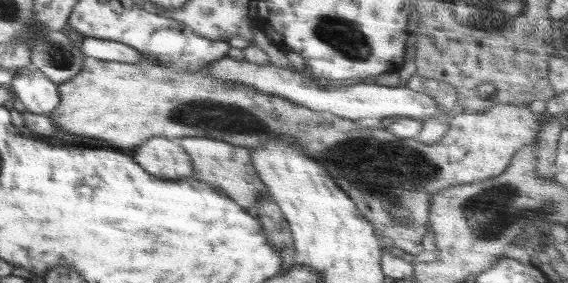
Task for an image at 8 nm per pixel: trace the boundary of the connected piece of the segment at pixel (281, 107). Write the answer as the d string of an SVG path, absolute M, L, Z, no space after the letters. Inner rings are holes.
M84 55L84 67L78 75L58 84L58 93L60 106L48 115L61 133L98 137L116 147L139 146L156 136L166 139L208 137L247 148L266 145L270 139L284 139L296 143L306 155L316 159L332 175L332 181L340 189L350 195L358 211L373 225L382 244L394 246L413 255L424 250L421 239L426 233L431 199L435 193L452 185L478 183L502 175L516 154L515 151L524 145L535 145L540 129L535 114L527 106L497 104L484 112L464 112L452 116L446 134L436 144L424 144L416 139L392 139L392 132L386 127L376 131L374 127L366 127L358 135L359 123L356 120L318 112L294 104L292 100L281 95L263 92L246 84L222 82L204 70L190 73L150 63L124 63L96 59L88 55ZM394 203L402 203L402 207L408 211L408 222L402 224L400 220L394 219L394 214L390 214Z

